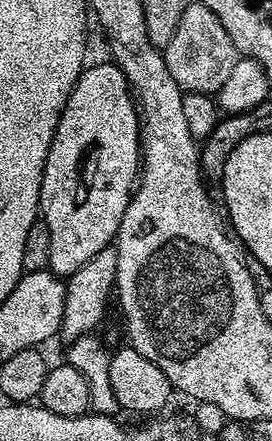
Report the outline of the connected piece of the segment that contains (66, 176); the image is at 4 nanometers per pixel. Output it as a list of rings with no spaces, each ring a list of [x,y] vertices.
[[[105,60],[99,66],[87,65],[76,80],[62,109],[52,144],[42,173],[40,188],[40,218],[48,224],[50,237],[49,271],[69,276],[84,268],[96,252],[115,241],[120,220],[134,193],[140,174],[140,123],[138,107],[130,93],[124,72],[113,61]]]

